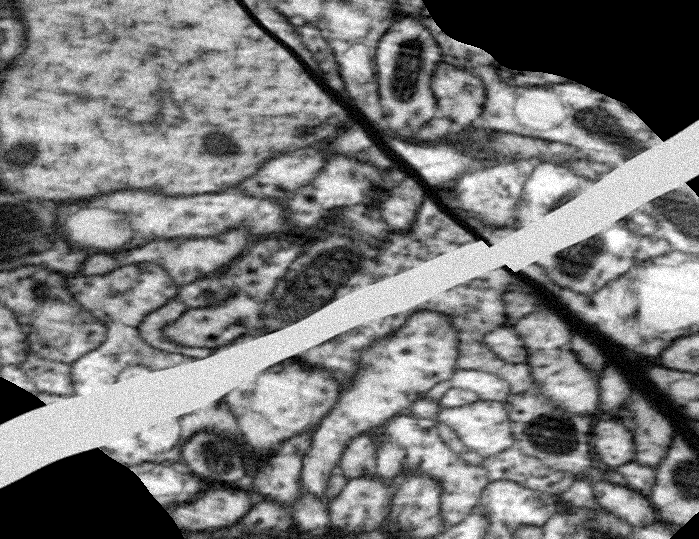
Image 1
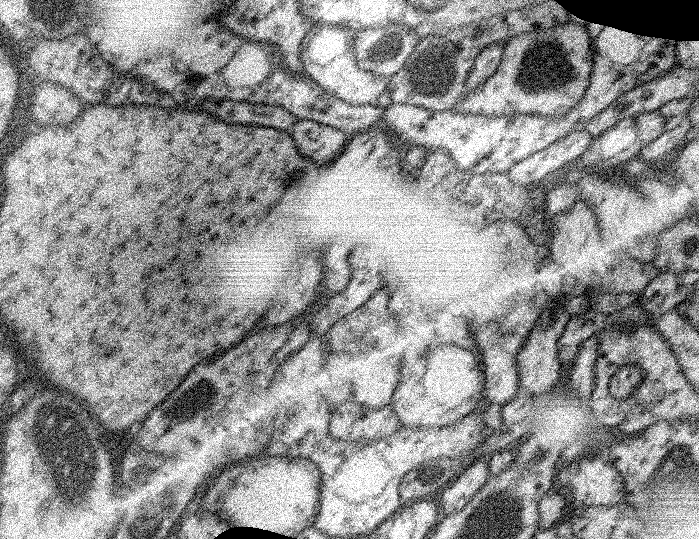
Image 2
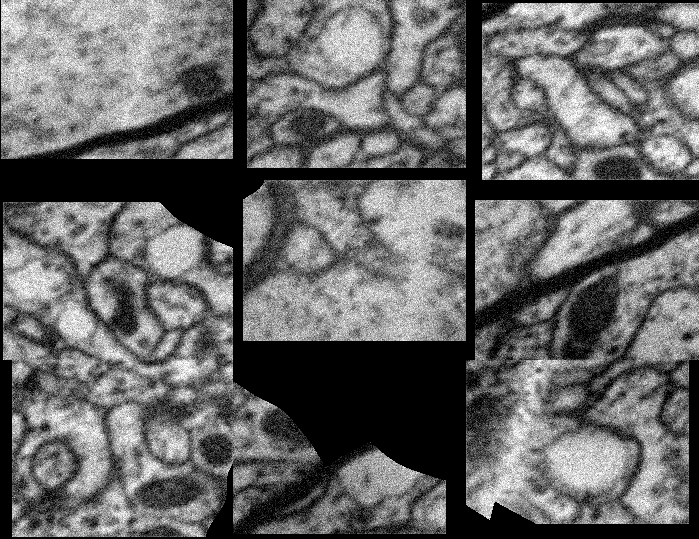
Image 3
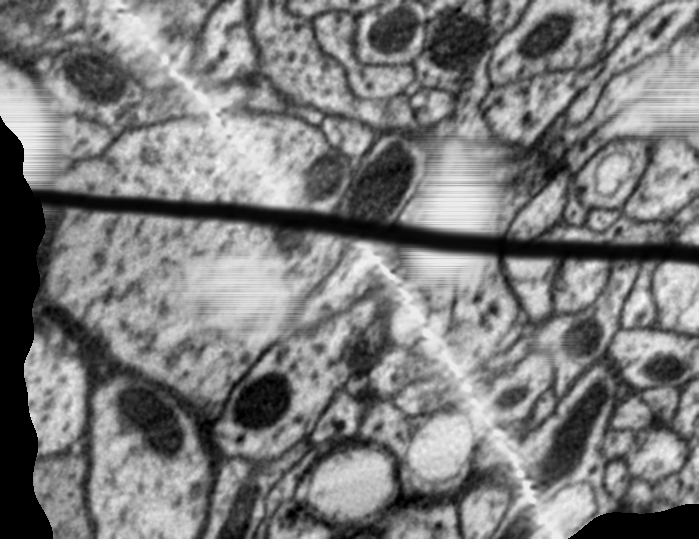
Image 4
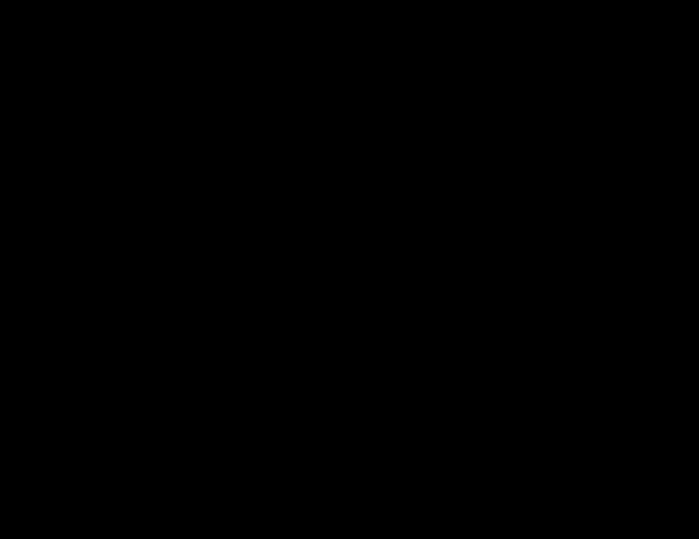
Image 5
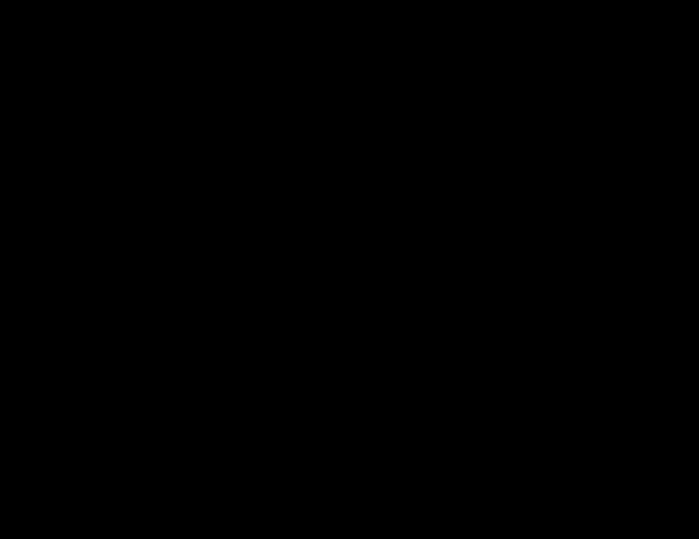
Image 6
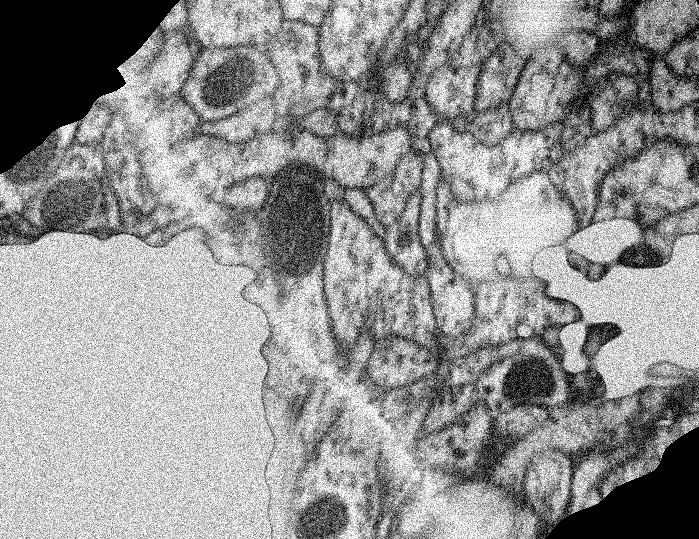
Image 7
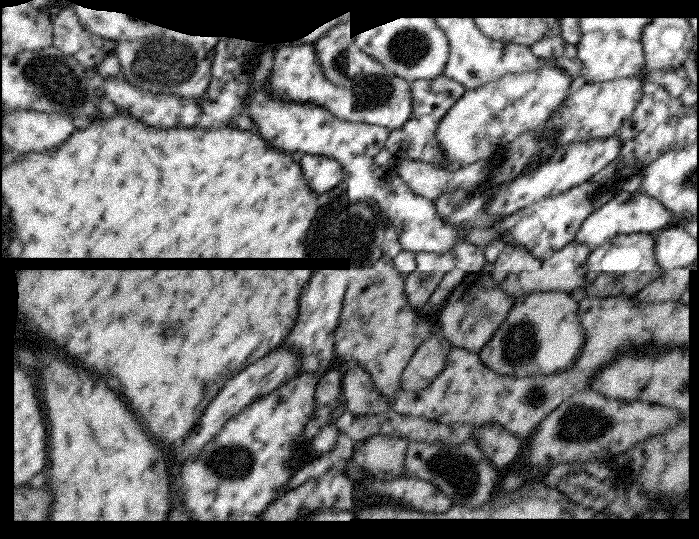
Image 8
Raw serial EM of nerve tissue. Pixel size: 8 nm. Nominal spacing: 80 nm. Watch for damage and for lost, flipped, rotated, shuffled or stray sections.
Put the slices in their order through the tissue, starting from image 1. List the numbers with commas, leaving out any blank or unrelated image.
1, 3, 2, 4, 7, 8

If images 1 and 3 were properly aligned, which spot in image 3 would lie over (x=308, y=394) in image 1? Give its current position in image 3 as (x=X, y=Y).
(x=371, y=33)

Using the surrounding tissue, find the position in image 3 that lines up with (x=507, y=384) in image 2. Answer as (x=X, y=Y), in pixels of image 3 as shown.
(x=404, y=64)

